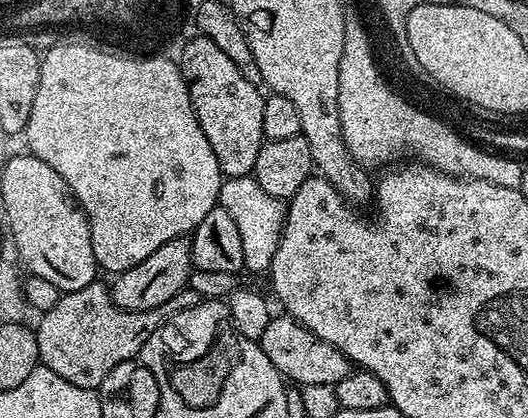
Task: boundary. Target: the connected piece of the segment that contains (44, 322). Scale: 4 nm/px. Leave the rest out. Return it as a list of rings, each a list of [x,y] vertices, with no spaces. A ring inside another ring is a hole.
[[[95,281],[84,285],[84,289],[67,291],[59,294],[56,305],[52,309],[41,312],[39,323],[36,323],[36,334],[38,337],[38,362],[41,366],[52,369],[56,377],[64,377],[64,381],[72,381],[72,385],[80,385],[87,389],[101,388],[104,377],[116,369],[116,365],[129,363],[137,360],[142,353],[144,341],[164,325],[176,313],[184,309],[192,309],[192,305],[200,302],[199,296],[192,290],[184,290],[176,293],[172,301],[164,301],[156,309],[147,311],[125,311],[114,304],[114,299],[110,295],[110,287],[102,284],[102,281]]]

